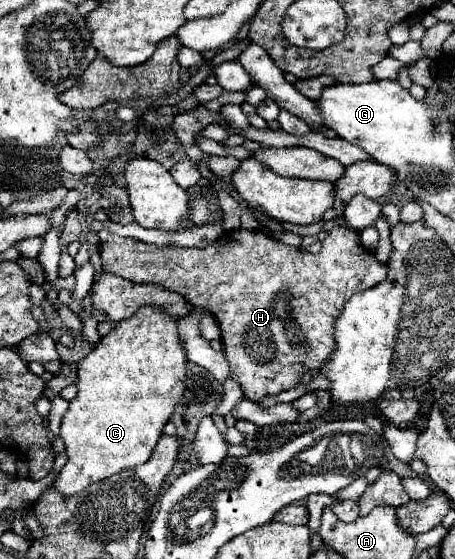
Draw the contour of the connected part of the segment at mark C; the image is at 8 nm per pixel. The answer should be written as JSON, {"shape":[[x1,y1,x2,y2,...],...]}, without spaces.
{"shape":[[145,306,139,316,117,322,101,342,77,364,77,396,61,420,67,464,53,488,71,498,89,484,147,462,163,434,163,426,181,400,185,384,185,350,177,336,177,320]]}

